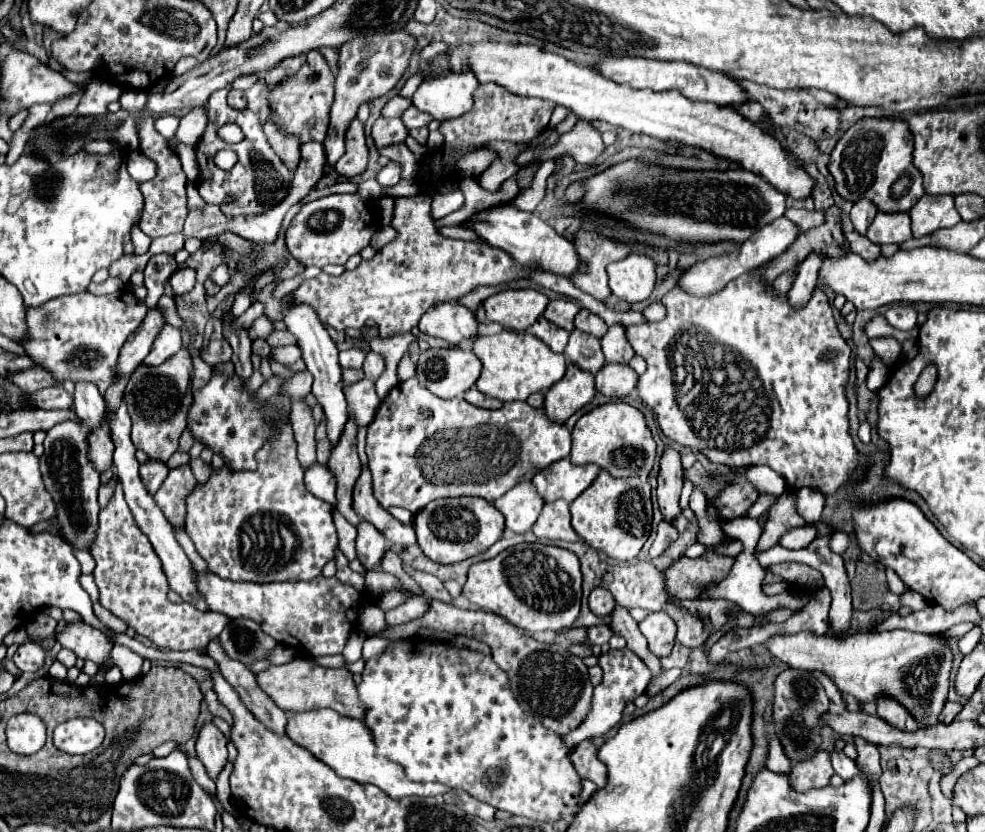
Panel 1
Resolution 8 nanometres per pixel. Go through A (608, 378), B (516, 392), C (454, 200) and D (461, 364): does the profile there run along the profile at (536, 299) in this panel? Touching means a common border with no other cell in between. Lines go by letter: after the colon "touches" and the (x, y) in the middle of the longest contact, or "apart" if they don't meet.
A: apart
B: touches (514, 330)
C: apart
D: apart

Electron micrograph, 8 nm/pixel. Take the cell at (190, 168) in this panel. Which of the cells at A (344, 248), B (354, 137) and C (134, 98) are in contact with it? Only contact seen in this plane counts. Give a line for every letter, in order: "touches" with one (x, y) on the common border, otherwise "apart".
A: apart
B: apart
C: touches (180, 162)

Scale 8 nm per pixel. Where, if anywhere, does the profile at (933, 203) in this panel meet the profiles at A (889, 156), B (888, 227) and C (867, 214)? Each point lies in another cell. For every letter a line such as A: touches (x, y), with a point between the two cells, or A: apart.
A: touches (915, 203)
B: touches (910, 223)
C: apart

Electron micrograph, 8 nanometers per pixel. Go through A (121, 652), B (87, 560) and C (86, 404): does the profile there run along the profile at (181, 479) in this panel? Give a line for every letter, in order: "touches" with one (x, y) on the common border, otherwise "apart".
A: apart
B: apart
C: apart

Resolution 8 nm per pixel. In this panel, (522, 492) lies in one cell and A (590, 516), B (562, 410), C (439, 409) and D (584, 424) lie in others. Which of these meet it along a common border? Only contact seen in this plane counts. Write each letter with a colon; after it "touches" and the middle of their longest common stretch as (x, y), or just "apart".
A: apart
B: apart
C: touches (511, 489)
D: apart

